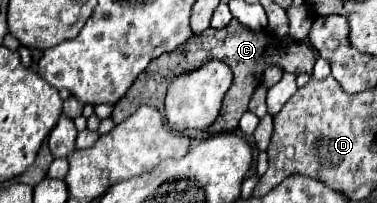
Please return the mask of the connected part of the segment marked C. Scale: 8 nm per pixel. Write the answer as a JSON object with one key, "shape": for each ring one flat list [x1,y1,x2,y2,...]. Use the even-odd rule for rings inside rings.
{"shape":[[232,18,230,26,226,26,226,28,220,28,220,30,208,28,202,34,192,36,188,42,184,42,176,50,172,50,168,54,162,54,160,58,152,60,150,66,130,86,130,90,126,92,126,96,120,102,116,102,116,106,112,110,112,120,114,120,114,124,120,124,126,116,134,114,142,106,142,88,144,88,144,104,154,106,160,112,164,112,164,96,166,96,166,90,168,90,168,86,172,84,172,80,176,76,186,74,186,72,192,72,192,70,200,68,204,62,208,62,208,60,222,60,222,62,226,62,232,68,232,72,238,72,238,78,232,82,230,90,224,96,222,116,216,122,214,134,236,132,238,120,248,110,248,100,250,100,250,96,252,96,256,84,260,82,262,72,264,72,264,68,268,64,276,64,282,70,292,72,292,74,300,74,300,72,308,72,310,74,312,72,314,62,316,62,316,56,314,56,314,52,312,52,310,46,306,46,304,42,290,42,288,44,288,50,284,50,284,48,286,48,284,42,278,42,272,34,262,32,262,30,246,28,236,18]]}

